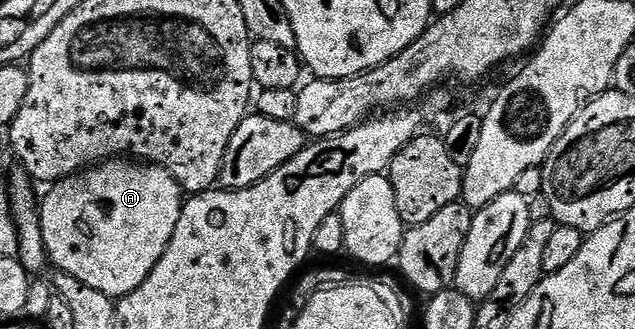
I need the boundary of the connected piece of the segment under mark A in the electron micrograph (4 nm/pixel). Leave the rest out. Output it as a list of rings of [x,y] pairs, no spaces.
[[[109,159],[58,180],[39,206],[50,263],[92,289],[119,299],[134,292],[159,263],[180,219],[184,192],[163,167]]]

